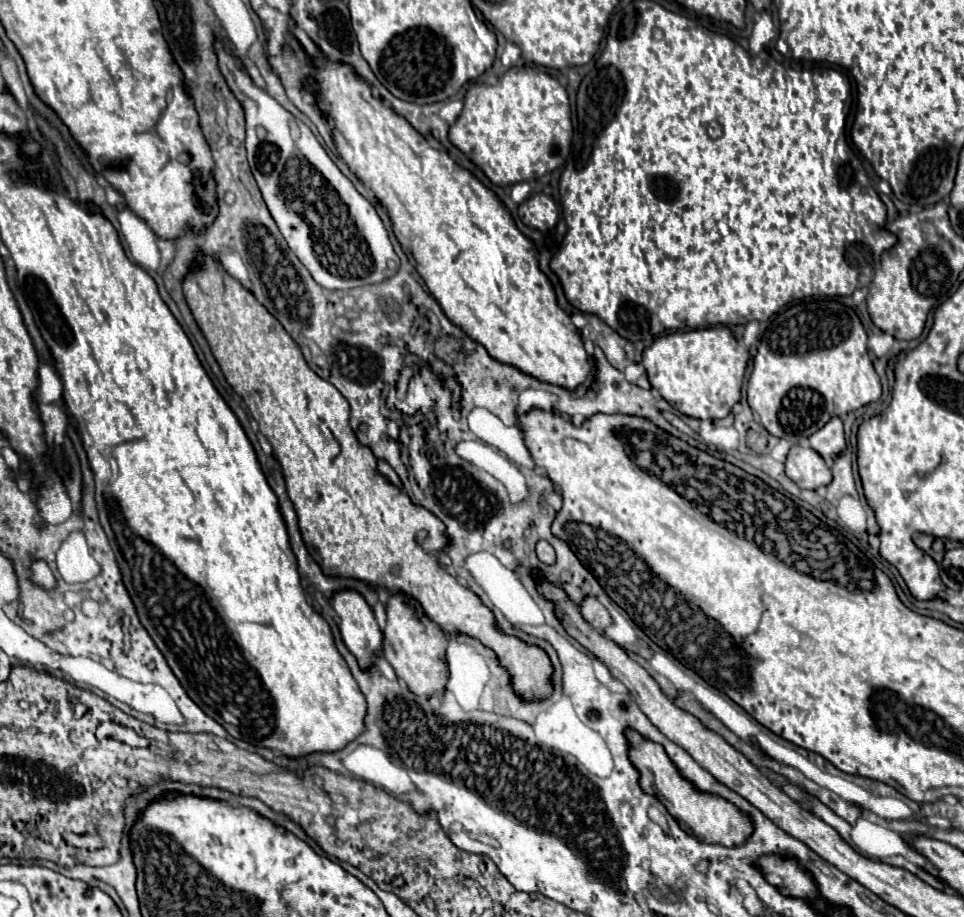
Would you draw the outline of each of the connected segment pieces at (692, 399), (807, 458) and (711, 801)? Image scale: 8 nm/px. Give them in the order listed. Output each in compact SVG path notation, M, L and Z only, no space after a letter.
M712 326L656 338L654 344L644 350L642 364L652 388L656 388L670 406L692 418L716 420L726 418L740 400L748 360L748 348L738 342L726 326Z
M792 446L786 460L786 476L800 488L816 490L832 482L832 472L818 452L808 446Z
M630 750L628 758L632 760L634 768L640 772L640 788L644 792L656 796L670 812L670 816L680 824L688 836L708 842L708 844L722 844L722 846L740 846L752 834L752 820L748 820L746 812L740 812L732 802L724 800L722 796L700 792L692 786L692 782L680 776L678 768L672 764L664 750Z

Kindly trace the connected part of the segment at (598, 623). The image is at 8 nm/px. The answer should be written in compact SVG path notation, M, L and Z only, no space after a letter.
M584 596L584 600L580 602L578 608L580 608L582 618L598 632L604 632L604 628L612 624L612 618L610 618L608 610L594 596Z

